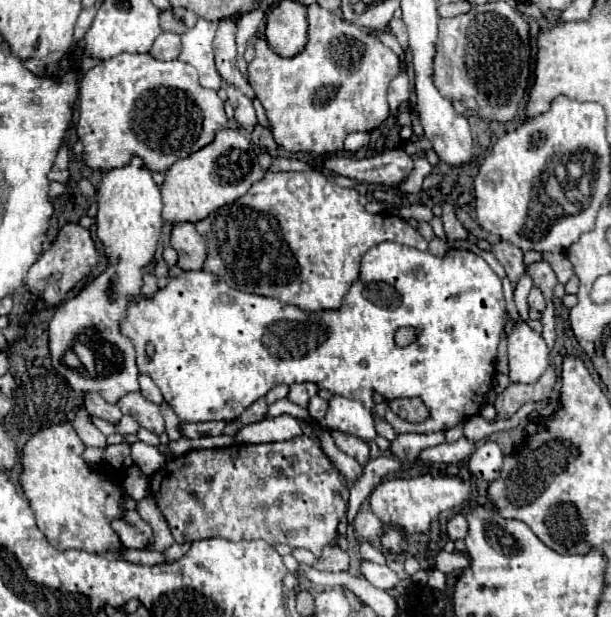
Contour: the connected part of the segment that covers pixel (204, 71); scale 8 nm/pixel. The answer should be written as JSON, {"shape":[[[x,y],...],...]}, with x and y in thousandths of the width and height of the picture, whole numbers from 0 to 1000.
{"shape":[[[324,31],[324,37],[298,57],[298,86],[295,86],[298,99],[324,112],[327,138],[350,147],[363,141],[363,128],[350,105],[350,76],[347,76],[354,47],[357,47],[354,34]]]}

